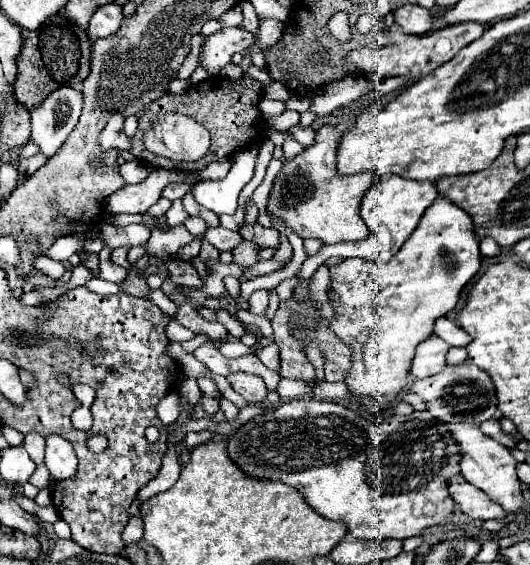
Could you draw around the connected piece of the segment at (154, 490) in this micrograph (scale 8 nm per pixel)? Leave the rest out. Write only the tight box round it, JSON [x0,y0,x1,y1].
[137,447,181,501]

